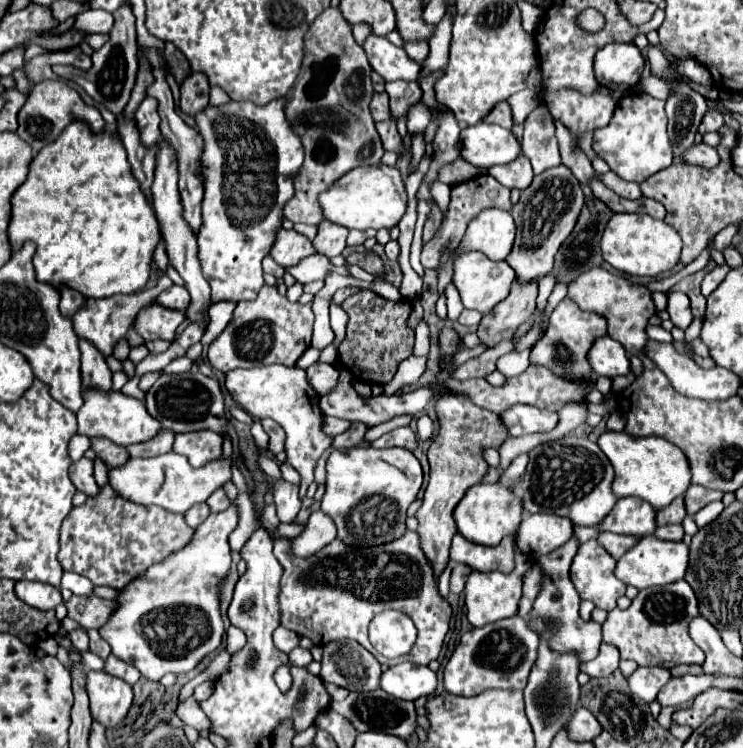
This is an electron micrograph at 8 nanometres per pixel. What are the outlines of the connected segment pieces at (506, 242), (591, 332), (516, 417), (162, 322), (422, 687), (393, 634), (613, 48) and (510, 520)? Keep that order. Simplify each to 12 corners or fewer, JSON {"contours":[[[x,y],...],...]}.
{"contours":[[[485,209],[461,241],[461,251],[481,251],[505,261],[513,249],[511,213]],[[565,297],[531,363],[587,377],[587,351],[607,323]],[[517,403],[501,413],[511,437],[551,431],[557,413]],[[143,307],[133,327],[145,341],[173,341],[185,315]],[[415,663],[393,665],[381,689],[405,701],[433,695],[437,673]],[[397,611],[369,625],[383,657],[403,657],[415,643],[413,621]],[[635,43],[595,55],[595,79],[611,91],[637,85],[645,59]],[[479,483],[455,507],[465,539],[495,547],[517,533],[521,499]]]}

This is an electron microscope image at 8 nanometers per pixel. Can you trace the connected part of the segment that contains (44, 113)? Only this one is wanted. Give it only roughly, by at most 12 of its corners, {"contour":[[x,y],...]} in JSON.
{"contour":[[61,79],[41,81],[19,113],[17,135],[39,151],[73,119],[93,133],[101,113]]}

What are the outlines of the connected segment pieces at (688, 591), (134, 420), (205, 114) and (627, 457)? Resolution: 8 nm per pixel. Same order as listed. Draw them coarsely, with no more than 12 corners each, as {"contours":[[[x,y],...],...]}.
{"contours":[[[683,579],[615,607],[603,641],[643,667],[703,663]],[[87,391],[77,431],[127,445],[161,423],[145,403],[117,391]],[[285,99],[229,101],[205,139],[199,263],[253,301],[305,159]],[[605,431],[613,495],[657,511],[691,485],[689,463],[661,437]]]}

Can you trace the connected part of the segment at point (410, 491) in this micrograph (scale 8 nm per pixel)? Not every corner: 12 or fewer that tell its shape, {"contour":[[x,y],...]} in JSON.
{"contour":[[409,449],[327,459],[321,511],[351,547],[403,535],[421,483]]}

